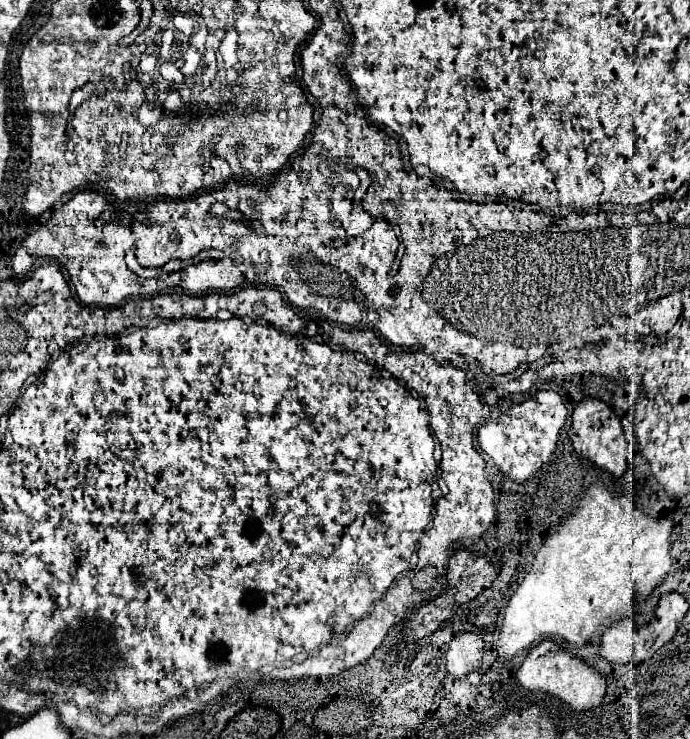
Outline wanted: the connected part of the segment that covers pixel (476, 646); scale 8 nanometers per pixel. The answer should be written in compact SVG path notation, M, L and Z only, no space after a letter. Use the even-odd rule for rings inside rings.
M471 634L467 638L455 636L447 644L447 670L455 678L467 676L469 672L475 672L481 666L481 656L483 656L483 640L477 634Z

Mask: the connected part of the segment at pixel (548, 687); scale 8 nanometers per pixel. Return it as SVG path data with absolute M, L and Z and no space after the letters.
M543 640L527 654L527 658L523 660L523 664L517 672L517 680L521 682L521 686L525 690L545 692L545 694L561 700L573 712L595 710L603 704L603 698L605 698L605 682L603 682L601 674L597 674L593 668L589 668L577 656L565 652L555 640Z

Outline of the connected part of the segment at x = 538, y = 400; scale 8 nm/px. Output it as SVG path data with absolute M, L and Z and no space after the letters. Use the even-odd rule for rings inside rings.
M537 392L523 404L511 406L497 420L483 424L477 432L477 442L479 448L499 466L505 476L509 476L517 484L523 484L533 478L543 468L543 464L549 462L551 454L557 448L565 418L567 408L557 392Z

